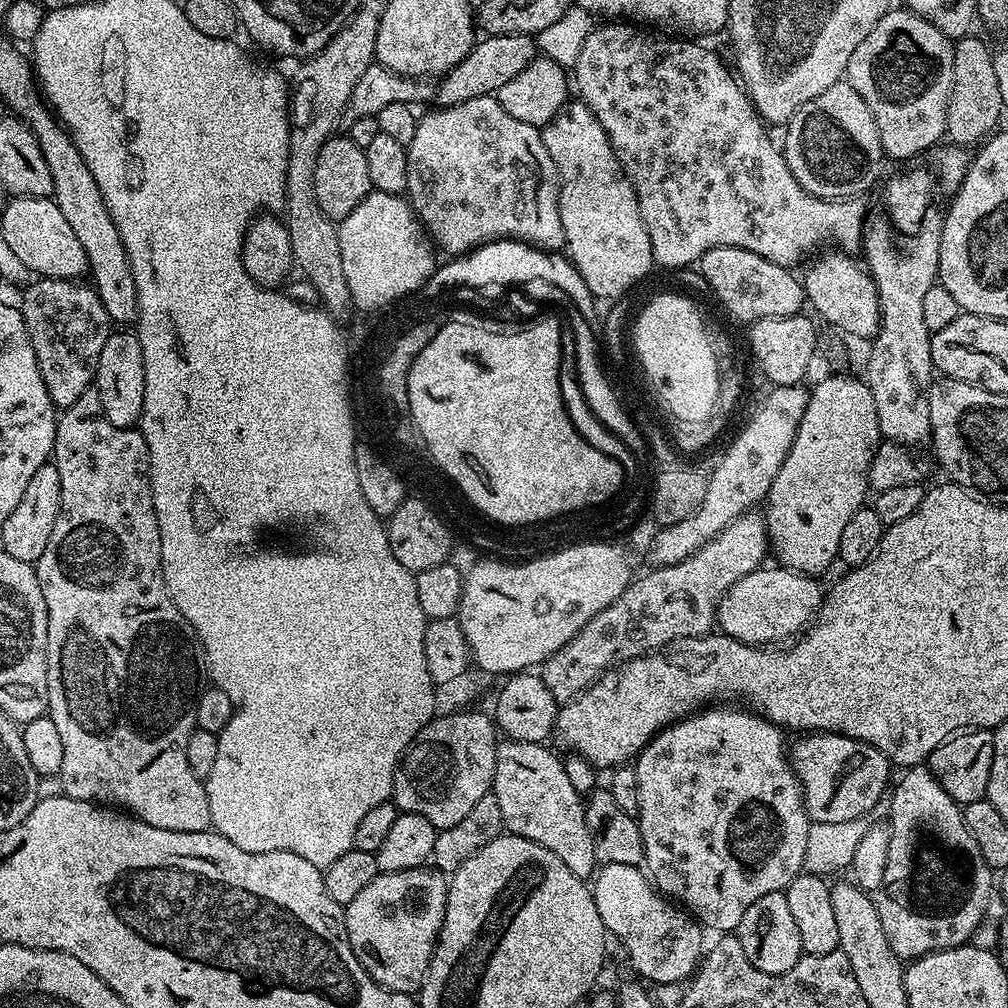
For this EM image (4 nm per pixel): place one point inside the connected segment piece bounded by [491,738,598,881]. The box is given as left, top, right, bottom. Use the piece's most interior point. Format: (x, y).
(538, 802)

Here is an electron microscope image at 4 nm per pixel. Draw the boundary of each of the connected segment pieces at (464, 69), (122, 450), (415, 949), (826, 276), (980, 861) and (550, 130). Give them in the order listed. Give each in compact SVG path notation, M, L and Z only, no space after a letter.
M519 32L518 34L506 34L505 36L483 37L477 41L470 54L458 64L458 66L445 73L439 81L434 97L439 107L449 108L458 102L466 102L472 98L495 95L510 78L526 70L532 60L537 59L536 44L531 35Z
M95 386L88 388L74 402L74 406L63 409L56 417L56 433L51 459L58 470L62 482L62 498L58 518L54 522L54 534L42 550L42 558L36 561L36 577L42 586L42 598L46 598L48 615L48 710L58 734L62 737L62 786L64 795L72 800L91 800L101 806L111 806L123 810L142 822L162 830L175 832L207 832L212 828L210 802L204 789L204 780L190 770L186 762L186 742L196 727L196 699L200 697L202 683L202 656L200 641L196 632L182 618L178 606L166 590L162 574L162 538L158 530L158 518L152 505L152 487L148 477L148 447L146 438L138 430L114 426L102 410L102 394Z
M431 867L380 872L344 908L344 931L358 962L384 988L419 993L446 914L448 880Z
M839 250L825 251L813 260L816 261L802 272L804 294L810 308L812 304L811 311L821 321L824 319L826 323L833 324L844 336L858 335L872 340L880 329L880 303L872 277L859 263L856 265L852 261L855 259L851 255Z
M912 766L905 772L908 773L895 781L890 792L892 805L887 817L892 829L890 854L886 857L886 878L878 893L876 909L882 918L882 930L886 930L886 942L890 942L901 961L911 962L918 956L958 948L971 941L977 926L989 915L988 903L992 896L994 900L994 872L986 858L982 858L974 834L966 830L963 807L942 790L931 770L927 766Z
M569 102L549 124L544 125L542 135L546 150L556 167L567 257L578 273L582 274L595 297L601 301L608 300L607 302L627 297L627 292L654 268L654 261L650 234L646 234L646 222L642 222L642 210L638 210L638 198L632 184L620 169L606 130L602 130L598 118L594 118L594 114L583 102Z

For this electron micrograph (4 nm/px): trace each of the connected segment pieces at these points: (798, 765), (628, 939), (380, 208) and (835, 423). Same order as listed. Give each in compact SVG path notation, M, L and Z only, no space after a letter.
M817 732L800 738L793 748L791 745L790 763L804 796L804 809L814 824L850 822L859 816L867 817L883 796L885 799L894 771L882 750L836 732Z
M603 865L595 880L598 914L605 929L615 939L617 936L628 951L628 960L636 967L637 974L645 976L640 978L653 980L656 986L687 981L695 973L706 948L701 925L683 907L661 895L637 866Z
M369 191L367 198L358 202L347 218L339 221L338 227L342 270L346 270L346 286L350 286L357 309L376 308L380 301L426 282L438 267L434 245L403 195Z
M831 374L825 380L815 381L808 394L806 414L802 414L802 422L786 454L786 462L782 470L778 470L778 478L774 478L766 497L770 552L773 557L776 555L780 559L777 561L783 567L800 572L803 576L820 578L832 563L837 563L842 529L850 523L851 516L858 509L865 507L867 500L864 499L867 496L869 499L868 471L881 442L874 394L870 394L863 379L855 380L852 376Z

